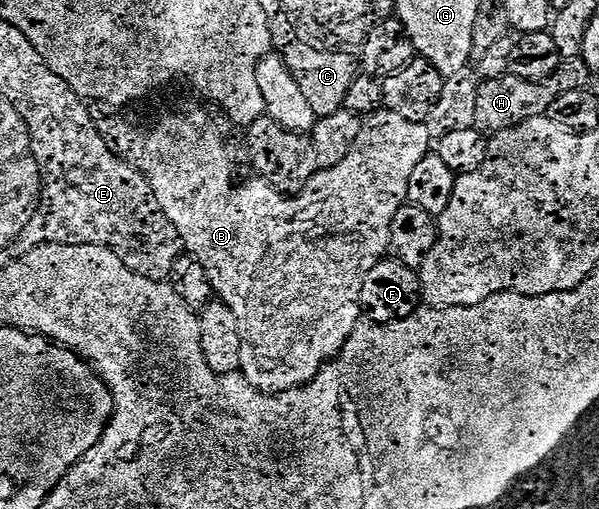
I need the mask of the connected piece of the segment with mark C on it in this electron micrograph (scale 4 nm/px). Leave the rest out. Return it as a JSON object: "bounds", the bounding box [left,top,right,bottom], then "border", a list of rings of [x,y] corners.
{"bounds":[272,31,358,120],"border":[[[276,31],[276,41],[272,47],[286,69],[290,69],[294,81],[298,81],[298,89],[302,89],[302,97],[306,97],[310,109],[314,109],[317,120],[345,110],[347,94],[358,76],[358,59],[355,54],[352,56],[348,51],[323,51],[307,38],[296,43],[296,39],[288,39],[288,35],[280,35],[280,31]]]}

